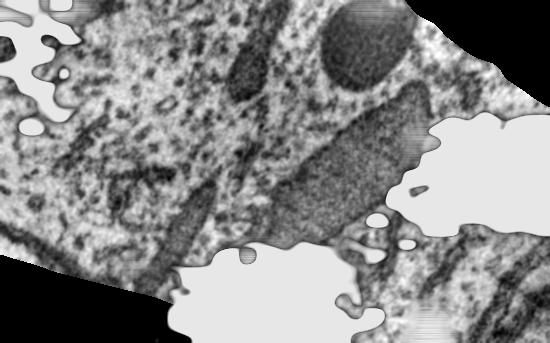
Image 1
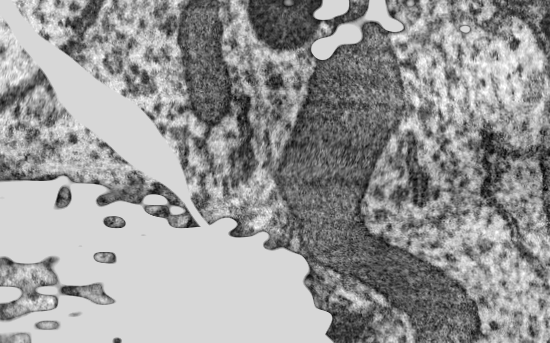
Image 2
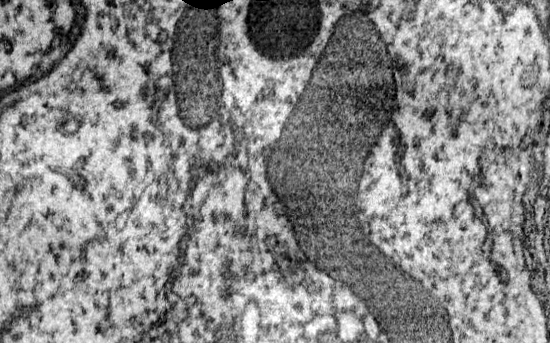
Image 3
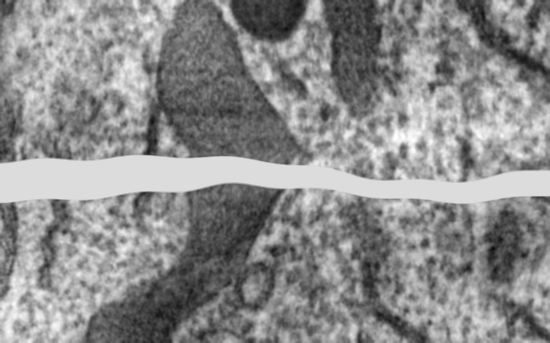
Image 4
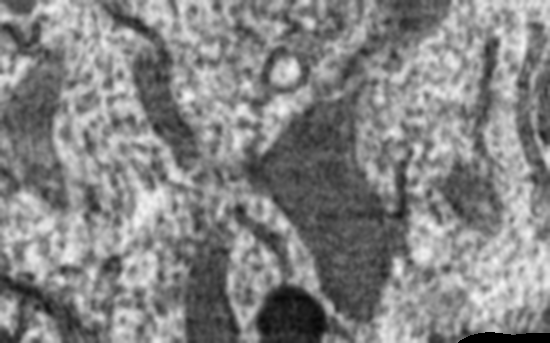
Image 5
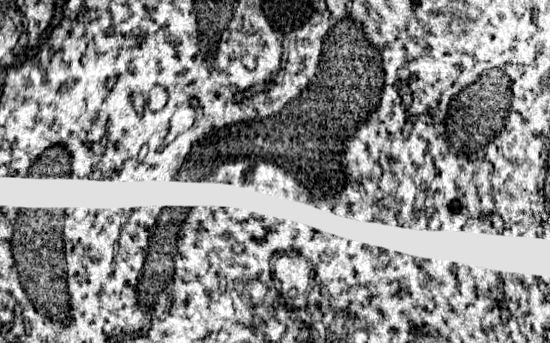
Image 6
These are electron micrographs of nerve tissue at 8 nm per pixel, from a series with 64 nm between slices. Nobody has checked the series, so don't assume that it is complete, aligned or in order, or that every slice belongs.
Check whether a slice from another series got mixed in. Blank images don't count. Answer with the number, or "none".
none

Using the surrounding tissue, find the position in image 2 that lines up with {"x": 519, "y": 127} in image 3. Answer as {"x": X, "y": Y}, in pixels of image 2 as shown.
{"x": 530, "y": 137}

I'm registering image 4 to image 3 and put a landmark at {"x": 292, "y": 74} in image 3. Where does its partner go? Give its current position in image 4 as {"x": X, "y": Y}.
{"x": 261, "y": 58}

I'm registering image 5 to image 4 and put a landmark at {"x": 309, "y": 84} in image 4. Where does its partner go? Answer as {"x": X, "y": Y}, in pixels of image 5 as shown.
{"x": 253, "y": 239}

